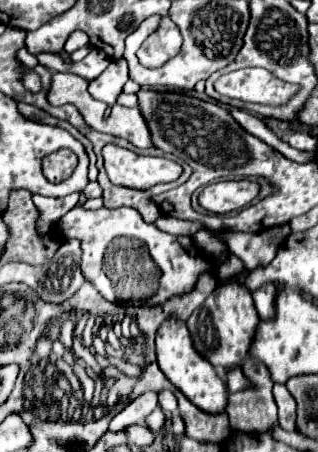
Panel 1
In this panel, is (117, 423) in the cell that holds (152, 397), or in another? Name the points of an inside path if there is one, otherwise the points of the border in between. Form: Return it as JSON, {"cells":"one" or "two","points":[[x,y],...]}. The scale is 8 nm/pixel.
{"cells":"one","points":[[136,415]]}

